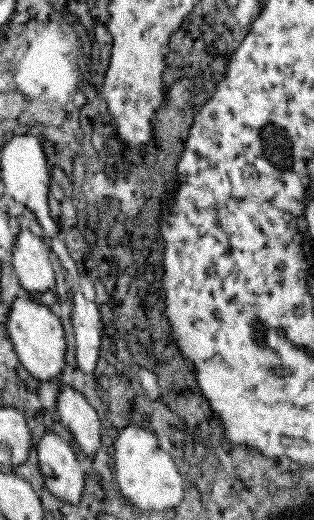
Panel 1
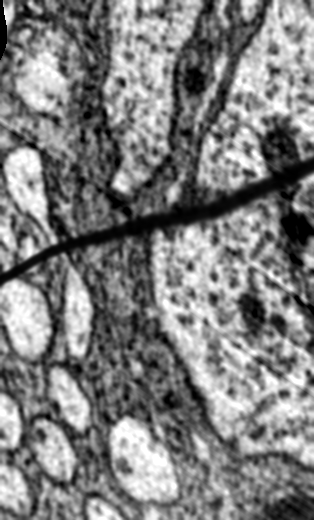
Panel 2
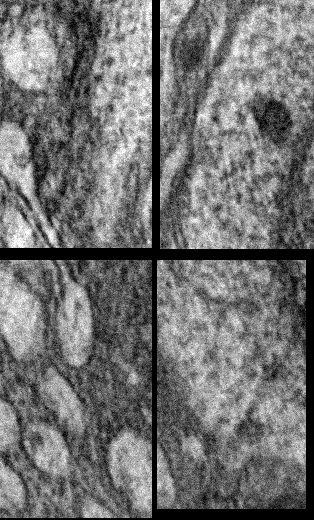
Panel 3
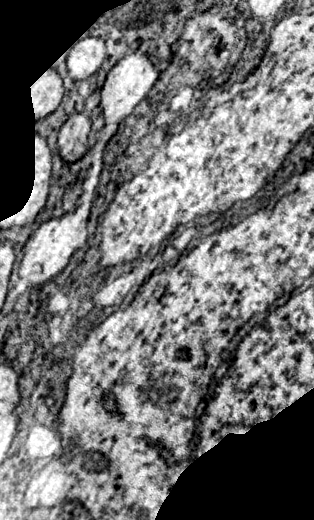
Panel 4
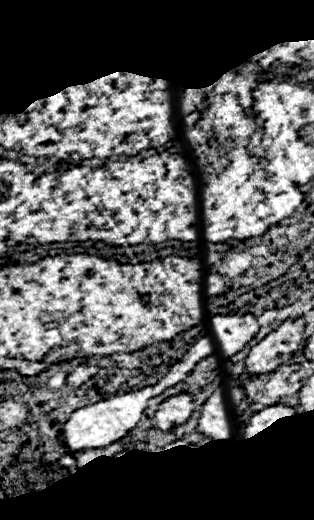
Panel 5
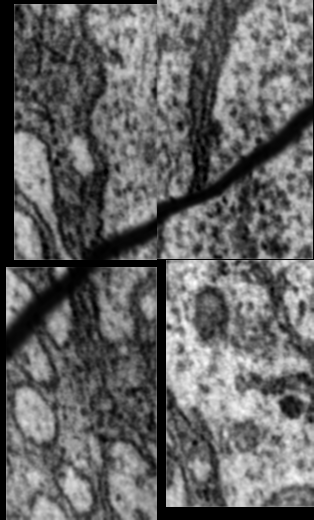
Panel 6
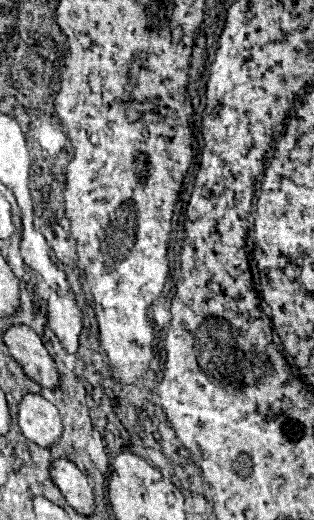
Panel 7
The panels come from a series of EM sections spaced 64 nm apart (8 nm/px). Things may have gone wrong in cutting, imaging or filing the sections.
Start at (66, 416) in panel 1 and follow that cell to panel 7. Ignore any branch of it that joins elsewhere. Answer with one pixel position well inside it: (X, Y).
(28, 349)

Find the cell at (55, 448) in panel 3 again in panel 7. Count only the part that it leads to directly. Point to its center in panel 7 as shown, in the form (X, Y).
(40, 421)

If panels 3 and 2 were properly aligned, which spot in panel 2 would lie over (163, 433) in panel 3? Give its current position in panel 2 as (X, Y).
(167, 433)

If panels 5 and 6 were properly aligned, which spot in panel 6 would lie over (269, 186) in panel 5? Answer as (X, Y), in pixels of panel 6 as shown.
(205, 378)

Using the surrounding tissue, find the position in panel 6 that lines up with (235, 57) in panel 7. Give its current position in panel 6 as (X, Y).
(245, 71)

